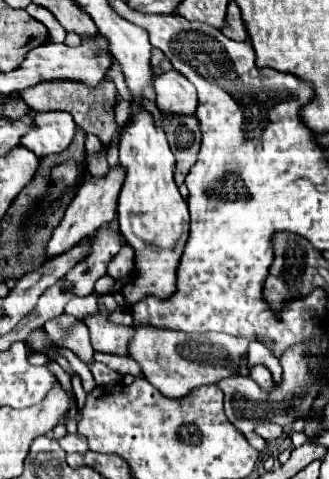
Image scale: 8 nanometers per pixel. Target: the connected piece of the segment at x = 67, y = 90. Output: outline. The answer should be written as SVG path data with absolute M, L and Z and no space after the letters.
M109 77L103 79L101 85L97 87L87 87L85 83L71 80L53 79L53 81L41 81L29 89L19 91L21 97L31 105L35 111L67 111L73 115L75 123L85 129L85 133L95 133L99 141L111 149L117 143L119 137L119 125L115 123L115 113L113 107L117 103L117 89Z

